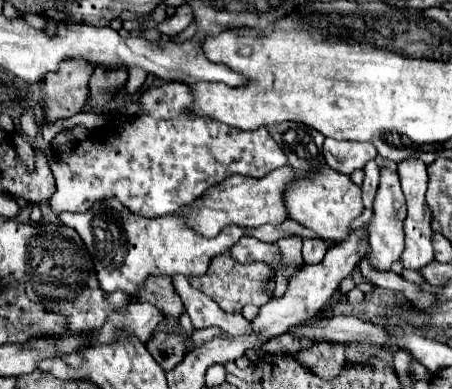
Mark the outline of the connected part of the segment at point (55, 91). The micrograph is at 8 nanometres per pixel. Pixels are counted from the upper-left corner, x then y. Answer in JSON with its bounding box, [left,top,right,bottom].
[43,57,93,117]

